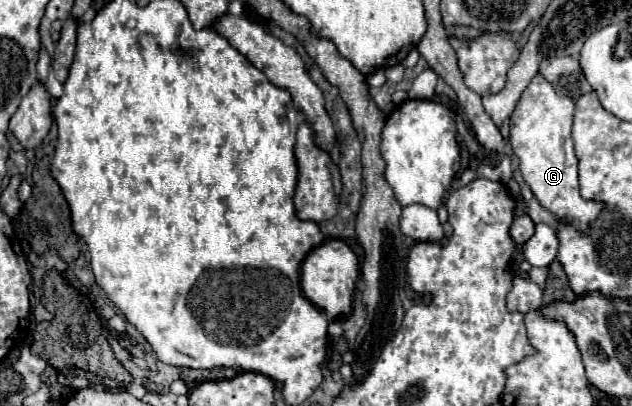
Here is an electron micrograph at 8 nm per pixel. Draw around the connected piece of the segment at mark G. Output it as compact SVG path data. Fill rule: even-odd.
M537 75L529 89L525 89L517 109L511 115L511 147L519 157L521 175L531 187L539 203L549 209L559 221L565 221L577 227L581 233L589 229L589 223L597 219L603 205L597 201L585 201L579 195L579 177L577 177L577 157L573 153L571 125L573 125L575 101L561 97L555 89Z

